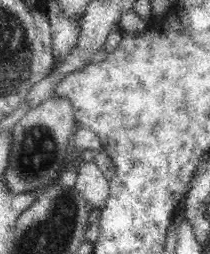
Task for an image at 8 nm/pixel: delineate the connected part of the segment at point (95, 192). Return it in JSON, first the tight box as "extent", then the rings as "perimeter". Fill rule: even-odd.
{"extent":[75,161,110,212],"perimeter":[[[94,161],[80,162],[75,188],[77,192],[82,194],[85,202],[95,208],[95,212],[103,208],[103,204],[110,194],[110,183],[105,179]]]}

